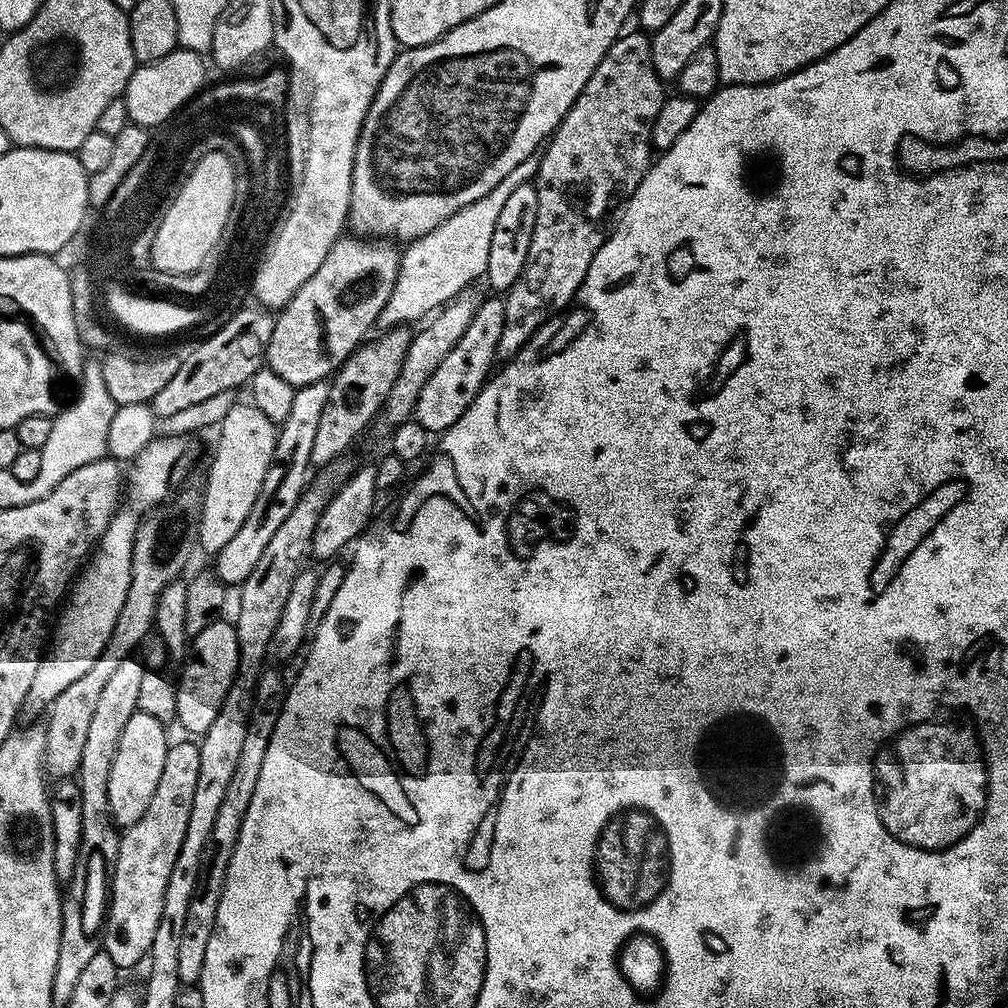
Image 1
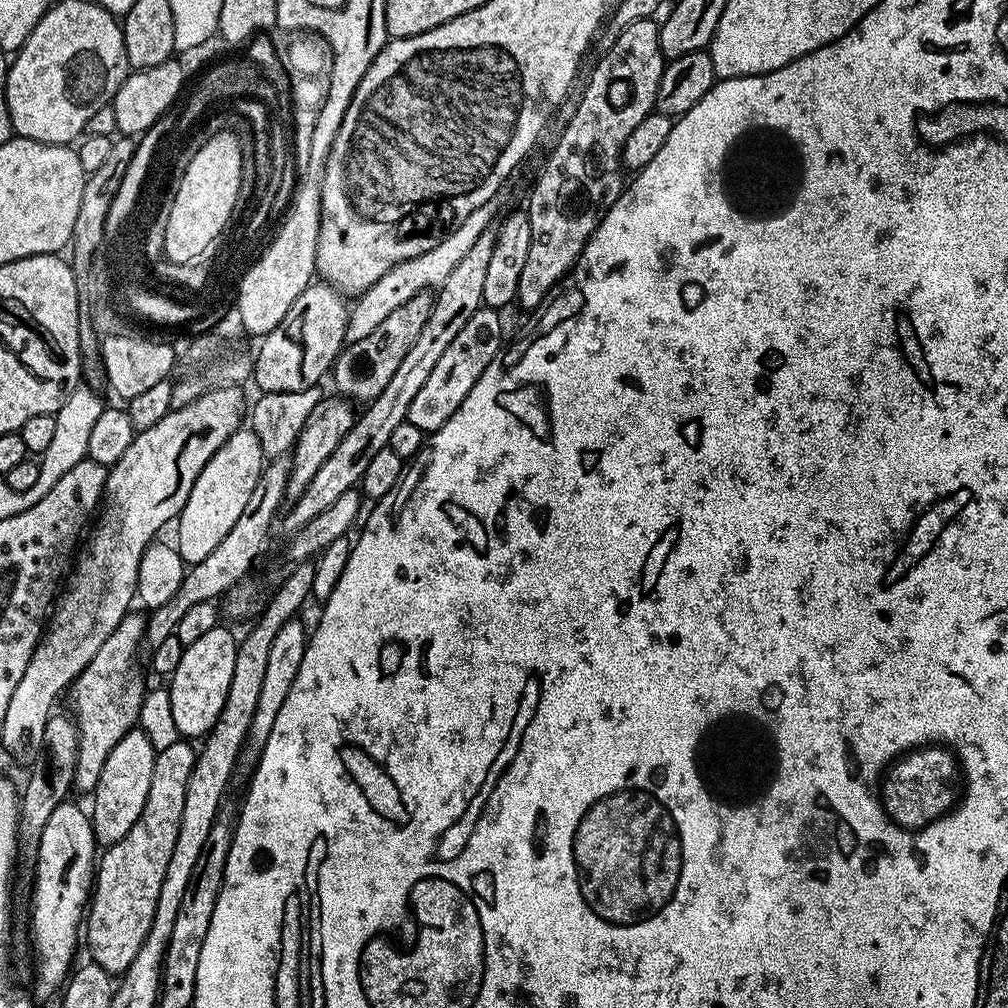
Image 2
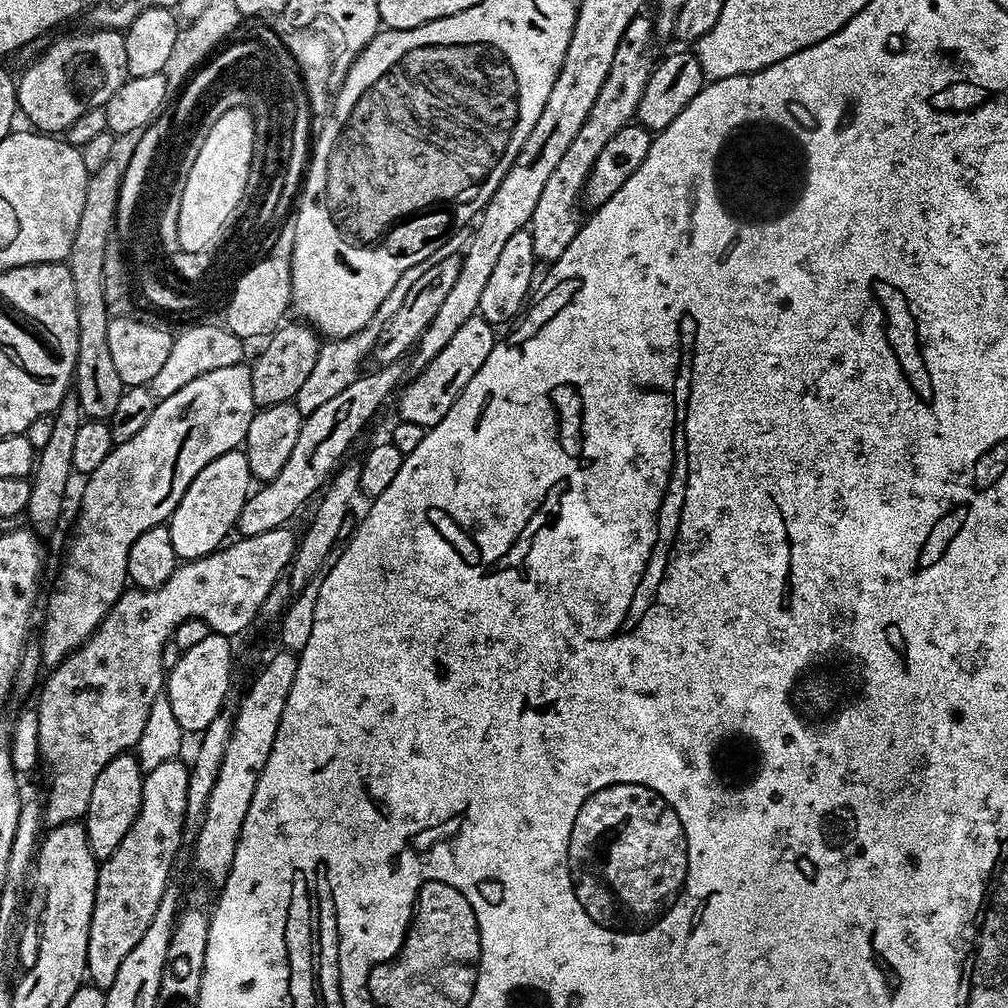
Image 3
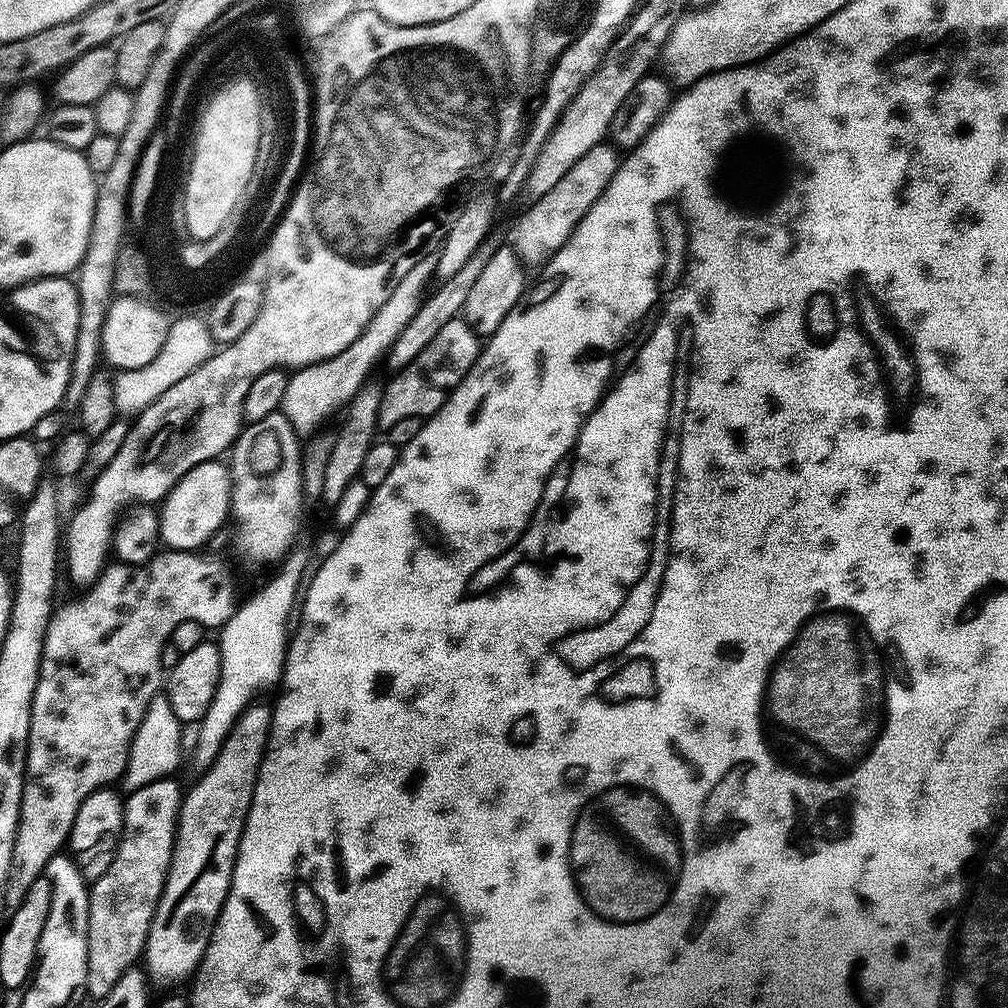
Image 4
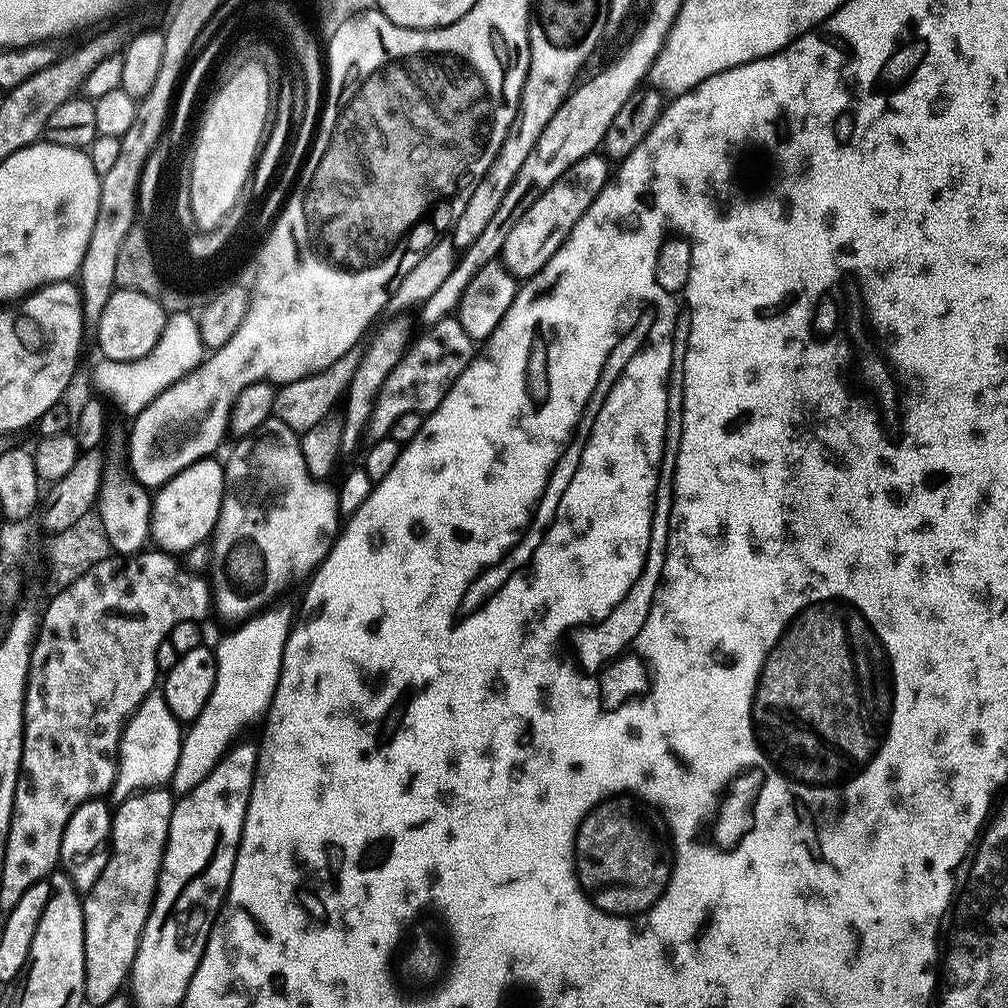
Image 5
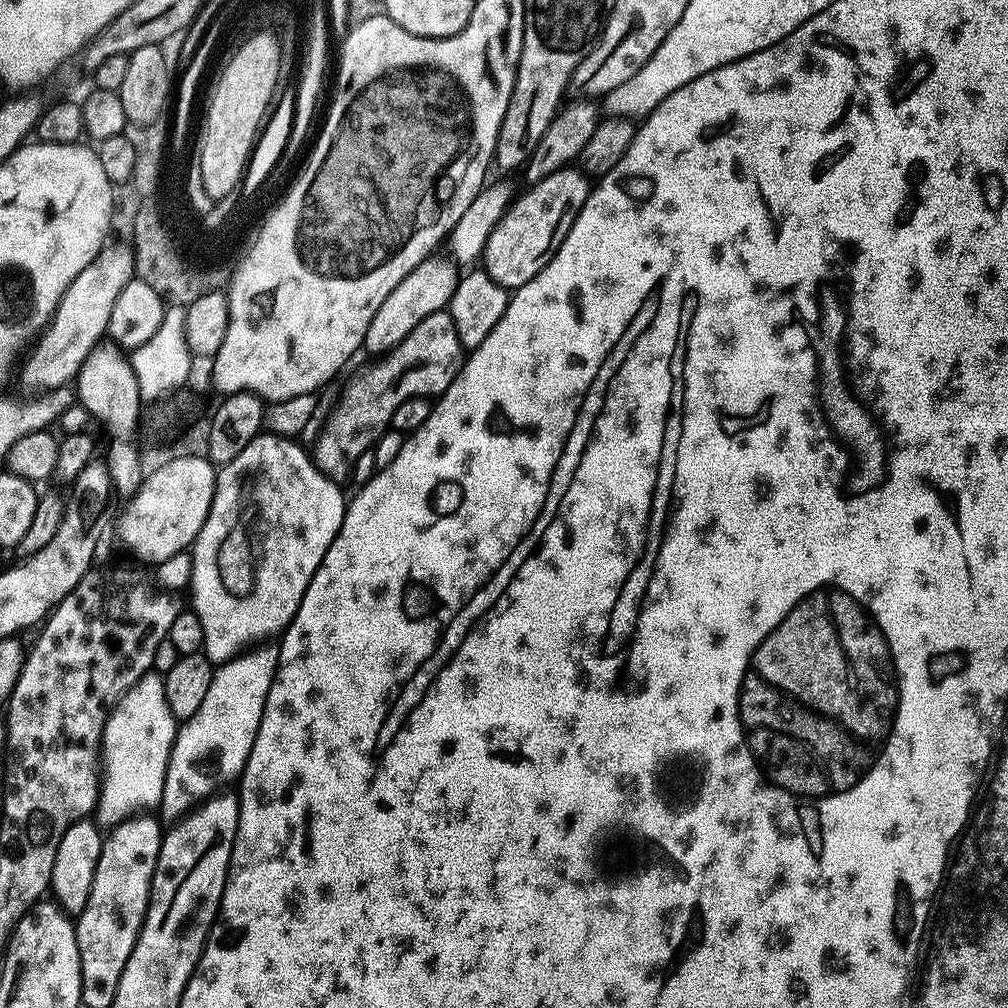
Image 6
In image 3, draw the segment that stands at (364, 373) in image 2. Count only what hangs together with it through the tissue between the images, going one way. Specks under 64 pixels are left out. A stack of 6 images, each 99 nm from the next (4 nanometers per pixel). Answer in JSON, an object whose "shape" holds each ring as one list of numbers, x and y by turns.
{"shape":[[459,253,448,255,442,262,431,266,426,274,419,275,414,286,410,286,402,306,398,306,398,314,390,318,390,322,378,334,376,345,372,347,371,359,376,360,377,365,401,361,415,347,417,341,420,340,420,335,426,330,426,326,430,326,434,314,438,314,438,309,441,308,442,301,446,299,447,292,454,286,461,269,461,260,462,256]]}

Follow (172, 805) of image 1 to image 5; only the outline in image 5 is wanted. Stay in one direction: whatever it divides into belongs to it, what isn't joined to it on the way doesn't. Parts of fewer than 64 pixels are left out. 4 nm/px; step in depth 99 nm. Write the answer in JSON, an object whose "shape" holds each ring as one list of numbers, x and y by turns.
{"shape":[[167,787,150,788,119,801,112,812,112,835,110,855,98,882,83,897,84,905,84,998,90,1005,106,1006,114,997,121,995,120,987,130,980,132,963,138,950,146,918,152,909,152,899,156,897,156,877,164,861,164,847,168,841,170,818,174,796]]}

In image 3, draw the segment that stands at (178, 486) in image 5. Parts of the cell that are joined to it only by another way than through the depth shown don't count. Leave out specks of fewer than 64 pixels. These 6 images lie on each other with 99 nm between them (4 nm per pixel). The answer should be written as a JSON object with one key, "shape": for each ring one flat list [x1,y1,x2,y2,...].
{"shape":[[243,450,222,454,197,474,166,524,170,541,181,561,208,556,229,539,228,531,232,532,236,527,236,519,253,487,251,484,254,484,254,477]]}

